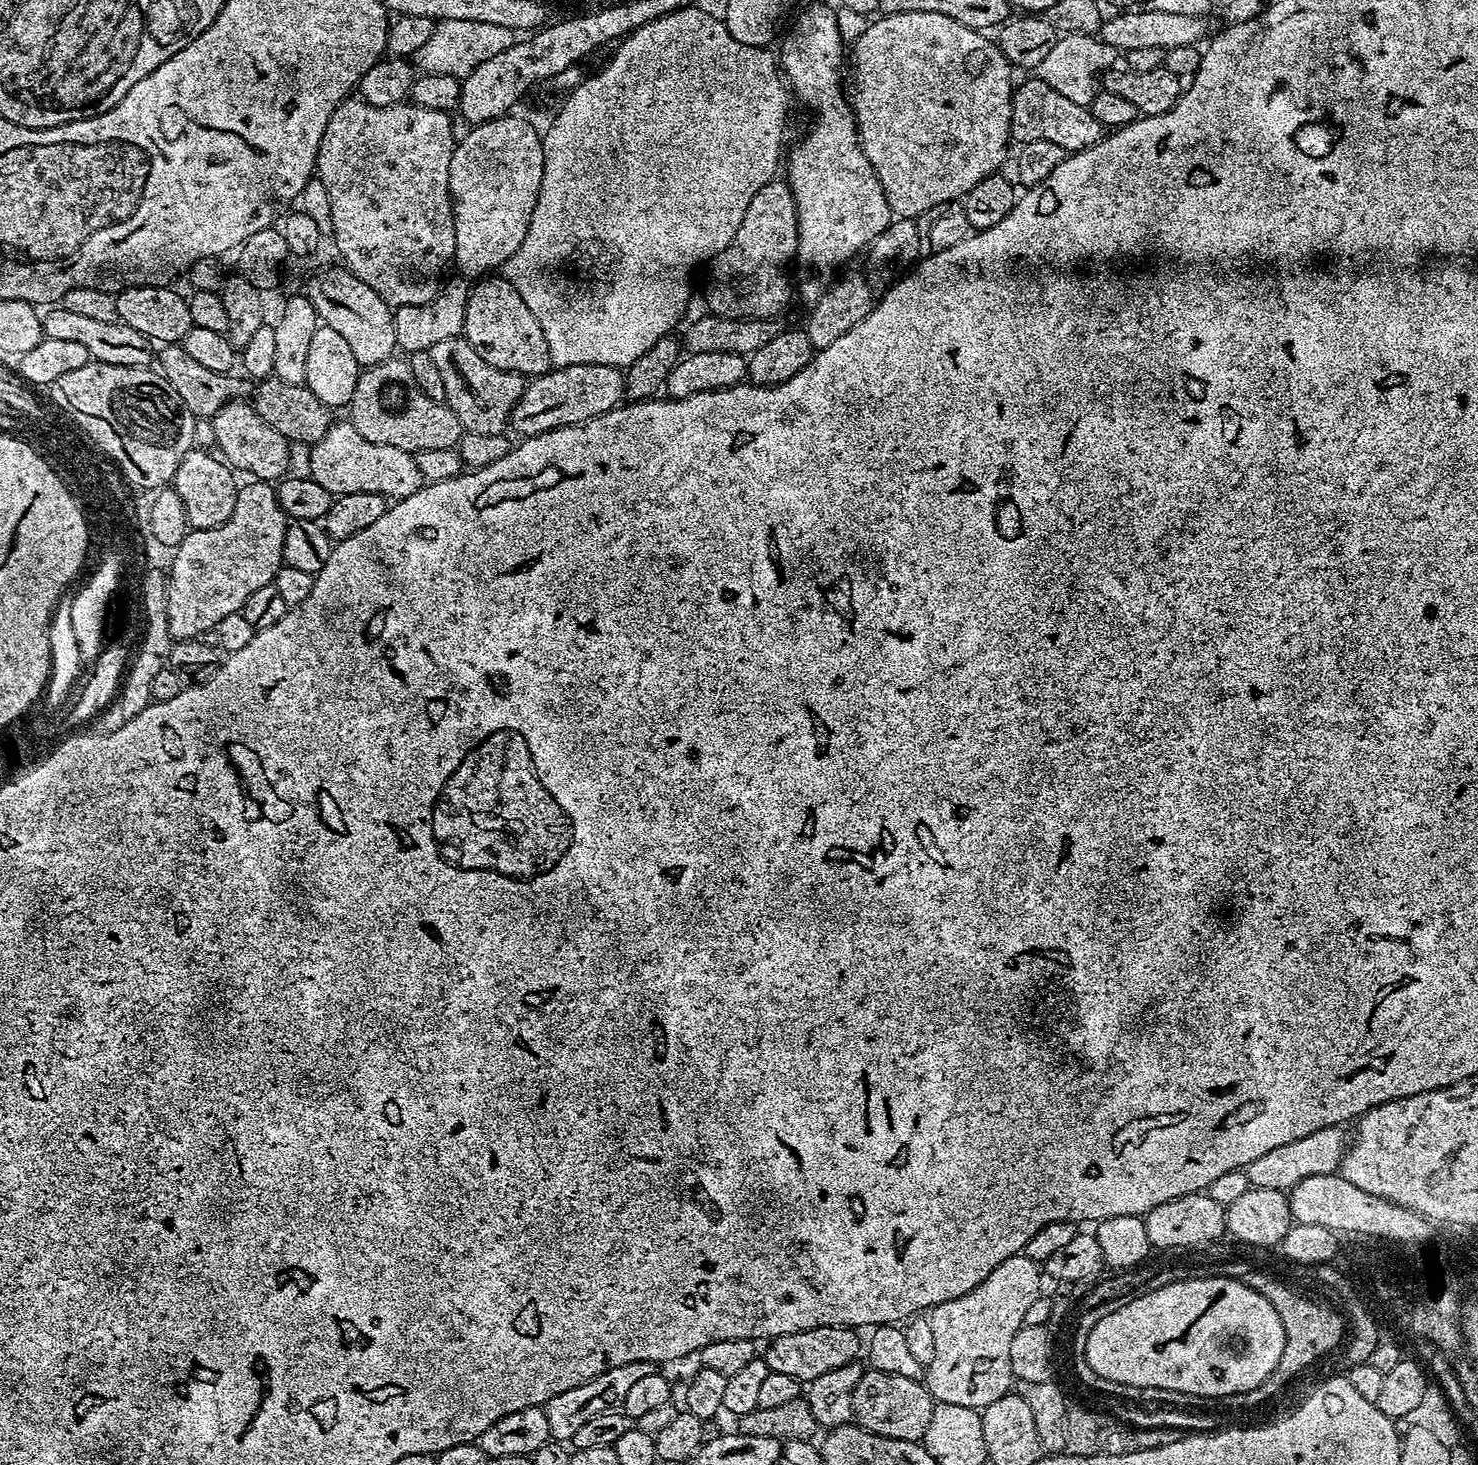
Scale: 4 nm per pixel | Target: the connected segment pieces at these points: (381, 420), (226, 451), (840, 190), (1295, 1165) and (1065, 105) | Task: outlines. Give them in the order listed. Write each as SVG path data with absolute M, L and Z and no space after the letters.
M389 358L377 364L367 365L361 371L358 378L358 386L354 386L354 398L350 405L350 422L366 438L366 442L382 442L382 446L398 446L398 450L406 450L410 453L418 453L422 450L446 450L459 445L461 436L464 435L464 427L458 422L458 414L450 410L447 404L426 398L422 390L414 382L414 376L410 370L407 359Z
M233 402L222 406L211 417L214 428L215 447L219 455L233 469L241 468L244 472L249 472L249 477L260 482L276 482L288 472L288 446L289 441L274 426L267 422L262 422L258 414L253 410L251 403Z
M824 4L810 5L793 22L788 37L781 42L778 63L786 77L791 95L795 99L797 96L806 107L812 108L813 114L816 115L812 129L793 146L792 153L789 156L787 153L786 156L786 179L789 186L796 184L793 194L798 214L798 250L794 261L794 280L798 285L798 296L805 300L805 305L811 306L822 293L828 291L837 275L836 267L846 263L859 251L861 253L867 249L872 239L882 234L882 230L886 230L886 226L892 223L894 217L886 202L882 182L878 182L874 166L870 166L860 145L851 99L846 95L845 85L844 88L840 85L846 80L846 45L842 34L838 34L835 11L831 7L828 9Z
M1340 1126L1314 1130L1314 1134L1306 1134L1306 1138L1286 1142L1286 1146L1274 1146L1270 1154L1262 1154L1262 1158L1254 1158L1254 1162L1248 1164L1246 1171L1249 1185L1262 1190L1278 1190L1288 1194L1304 1178L1336 1172L1350 1147L1349 1137L1344 1137L1344 1130Z
M1039 78L1031 79L1024 80L1021 84L1019 81L1013 87L1010 99L1007 101L1011 139L1015 143L1017 140L1017 145L1023 146L1030 142L1054 142L1057 146L1062 146L1065 154L1071 154L1086 150L1104 139L1106 129L1094 118L1091 107L1070 102L1070 98L1054 90L1054 86L1042 82Z

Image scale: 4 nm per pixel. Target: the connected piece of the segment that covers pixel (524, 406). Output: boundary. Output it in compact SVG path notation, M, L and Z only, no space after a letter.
M601 364L553 367L545 376L537 376L525 383L522 398L518 398L512 411L510 424L521 432L521 437L537 436L555 428L585 424L587 420L617 407L624 399L624 372L621 369Z

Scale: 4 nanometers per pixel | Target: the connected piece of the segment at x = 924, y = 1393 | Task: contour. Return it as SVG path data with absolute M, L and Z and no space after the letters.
M865 1371L853 1392L853 1417L859 1427L886 1438L923 1441L926 1426L930 1426L930 1414L934 1401L927 1387L914 1378L902 1378L898 1374Z

